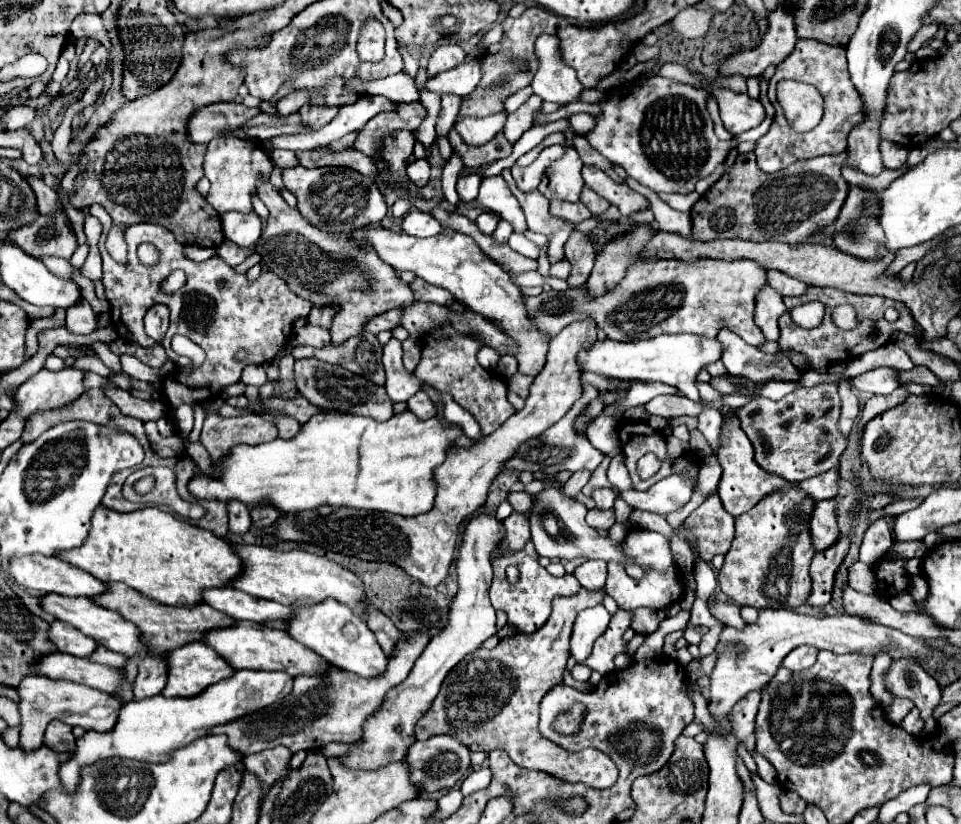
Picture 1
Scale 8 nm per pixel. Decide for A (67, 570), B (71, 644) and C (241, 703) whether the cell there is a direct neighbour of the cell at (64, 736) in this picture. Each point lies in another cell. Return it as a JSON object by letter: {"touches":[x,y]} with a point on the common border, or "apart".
{"A":"apart","B":"apart","C":{"touches":[73,746]}}

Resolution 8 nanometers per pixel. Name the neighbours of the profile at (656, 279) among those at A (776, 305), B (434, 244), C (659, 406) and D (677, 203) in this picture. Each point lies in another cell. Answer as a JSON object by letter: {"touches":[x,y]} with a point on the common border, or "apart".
{"A":{"touches":[754,309]},"B":{"touches":[531,321]},"C":"apart","D":"apart"}

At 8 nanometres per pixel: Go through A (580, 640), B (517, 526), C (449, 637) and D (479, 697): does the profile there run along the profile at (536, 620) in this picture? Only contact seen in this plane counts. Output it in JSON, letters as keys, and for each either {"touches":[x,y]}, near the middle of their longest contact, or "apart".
{"A":"apart","B":{"touches":[512,552]},"C":{"touches":[489,588]},"D":{"touches":[550,613]}}

